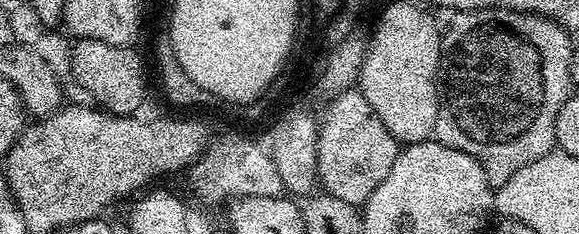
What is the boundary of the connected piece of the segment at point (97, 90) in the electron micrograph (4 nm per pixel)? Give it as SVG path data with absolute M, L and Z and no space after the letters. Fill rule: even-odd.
M78 39L72 45L72 79L94 95L104 111L115 116L132 117L145 100L145 64L136 47Z

